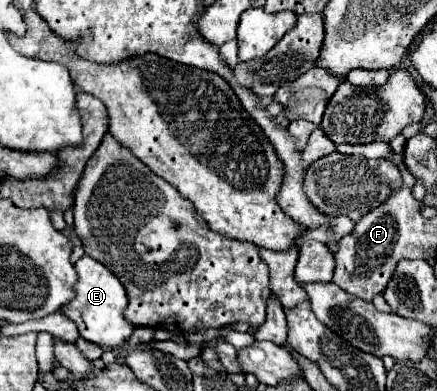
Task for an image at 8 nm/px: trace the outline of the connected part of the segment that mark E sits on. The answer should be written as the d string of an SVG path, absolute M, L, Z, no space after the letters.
M86 254L74 264L74 268L78 272L76 296L66 306L62 306L62 314L68 316L78 326L78 332L86 342L108 348L124 344L126 338L134 332L134 326L122 316L122 312L128 306L128 296L124 286L106 266L102 266L98 260Z

